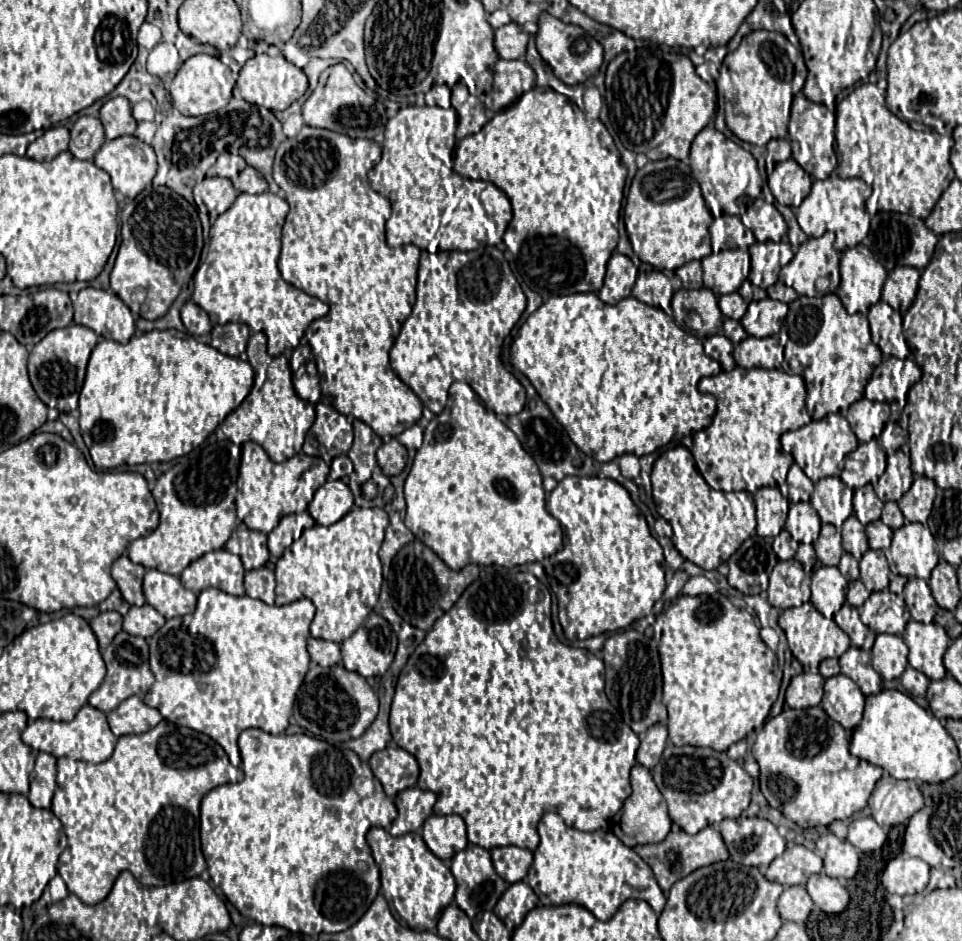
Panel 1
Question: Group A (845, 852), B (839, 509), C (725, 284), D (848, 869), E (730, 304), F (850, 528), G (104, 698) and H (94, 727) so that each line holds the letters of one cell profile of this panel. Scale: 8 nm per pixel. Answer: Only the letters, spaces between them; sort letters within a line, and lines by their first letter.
A D
B
C
E
F
G
H

